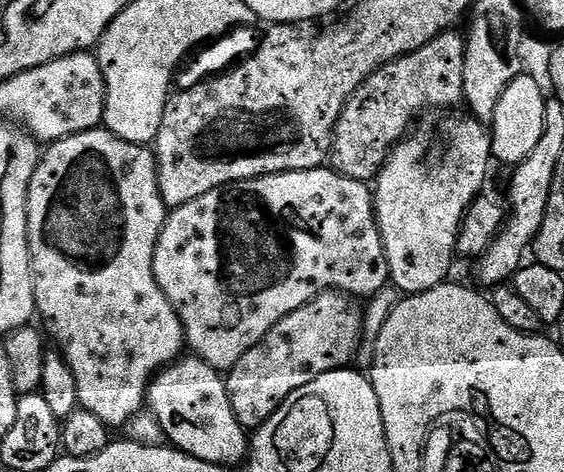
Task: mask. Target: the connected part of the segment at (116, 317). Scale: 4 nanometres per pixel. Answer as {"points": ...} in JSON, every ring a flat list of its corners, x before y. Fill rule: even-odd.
{"points":[[103,127,51,142,43,154,40,166,34,171,34,179,30,179,28,184,28,254,32,257,32,282,39,320,44,320,43,328,50,337,52,332,53,339,60,344,57,345,59,352,63,353,70,371,74,371,80,408,89,409,94,415,98,415,98,419,102,419,102,423,110,427,122,427,135,413,145,408,152,378,161,369,173,364,183,354,180,352,185,352,186,349,182,323,170,299,166,299,162,287,158,287,158,279,154,279,154,251,169,212,158,187,155,152,146,145,126,143,126,139,118,139,118,135]]}

